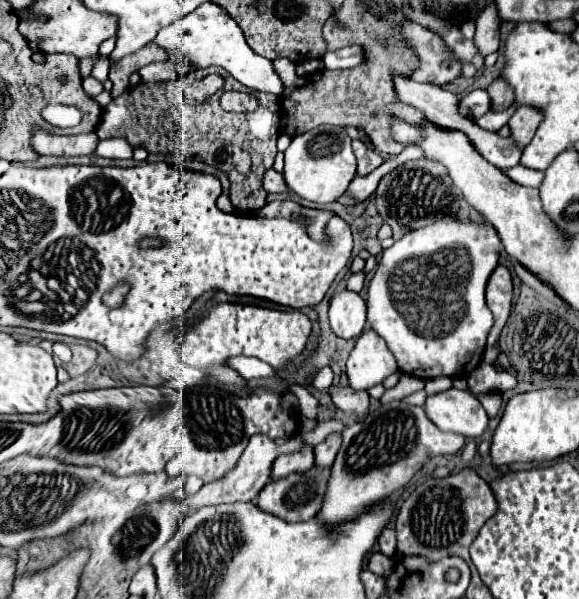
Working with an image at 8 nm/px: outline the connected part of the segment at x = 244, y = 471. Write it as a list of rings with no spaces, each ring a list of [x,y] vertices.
[[[256,434],[250,438],[244,454],[240,456],[240,462],[238,466],[232,468],[232,472],[216,482],[210,482],[210,484],[204,484],[202,490],[198,494],[194,494],[188,502],[192,508],[202,508],[202,506],[216,506],[216,504],[230,504],[230,502],[252,502],[256,500],[258,492],[270,482],[270,470],[272,470],[272,462],[284,454],[284,452],[296,452],[300,450],[304,444],[300,440],[300,436],[292,436],[288,438],[282,446],[276,446],[266,434]]]

